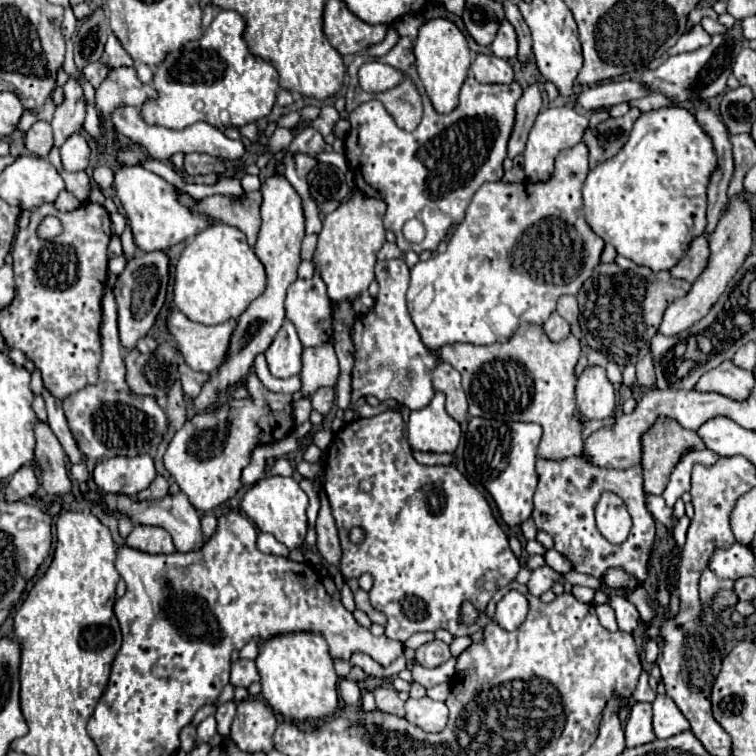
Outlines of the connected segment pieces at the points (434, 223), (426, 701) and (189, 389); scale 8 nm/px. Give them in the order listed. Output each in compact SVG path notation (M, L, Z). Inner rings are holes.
M412 65L406 73L414 79L424 99L424 117L418 129L400 129L386 107L378 99L372 99L350 113L352 129L346 135L346 149L356 187L368 197L384 199L388 205L384 229L396 235L396 245L402 253L414 251L420 255L424 251L436 251L448 227L464 219L466 207L484 183L502 179L502 161L512 131L514 107L522 89L516 81L510 85L482 85L470 75L460 93L460 105L446 115L432 107L416 67ZM366 185L374 191L366 191ZM408 219L420 219L424 223L426 237L422 243L412 245L402 237L402 225Z
M430 697L408 699L406 701L406 719L424 731L438 733L446 727L448 707L442 701L434 701Z
M180 365L180 381L186 395L196 397L208 379L210 379L208 373L198 373L198 371L192 371L188 365Z

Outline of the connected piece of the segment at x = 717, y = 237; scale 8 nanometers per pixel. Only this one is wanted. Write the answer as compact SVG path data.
M734 195L728 199L728 209L724 209L724 213L718 221L718 227L708 237L708 241L710 241L710 259L708 259L706 271L692 283L692 289L686 297L676 299L664 311L658 331L666 337L678 335L678 333L690 329L692 325L696 325L712 309L712 305L724 293L728 281L734 277L738 267L748 257L750 247L752 247L752 213L750 213L750 203L742 195Z

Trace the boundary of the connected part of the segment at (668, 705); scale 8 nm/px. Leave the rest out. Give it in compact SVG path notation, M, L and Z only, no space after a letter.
M656 695L654 699L654 733L658 739L674 737L682 731L688 731L690 723L680 713L676 703L666 695Z

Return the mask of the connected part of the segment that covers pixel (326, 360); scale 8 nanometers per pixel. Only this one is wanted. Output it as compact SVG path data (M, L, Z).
M330 341L302 351L302 393L310 397L320 387L334 387L340 377L340 365Z

